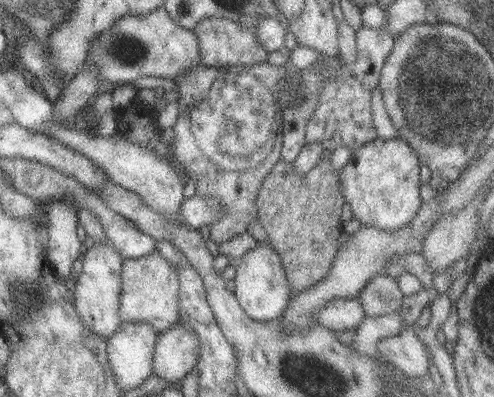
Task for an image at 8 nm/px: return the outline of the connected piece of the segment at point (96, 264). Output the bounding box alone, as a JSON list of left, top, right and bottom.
[73,242,123,339]

